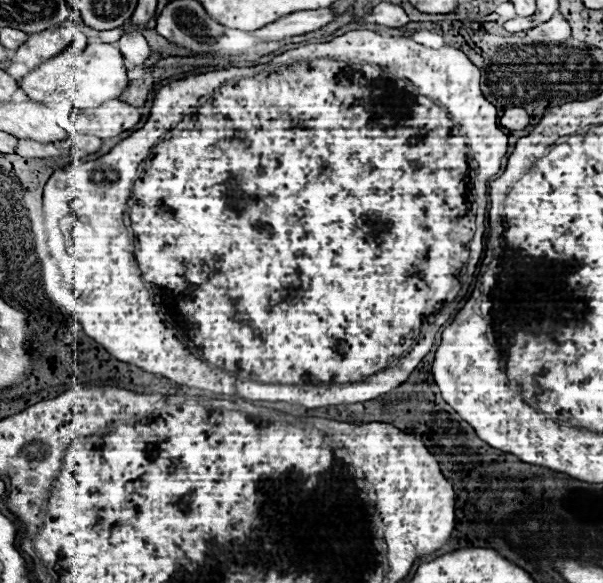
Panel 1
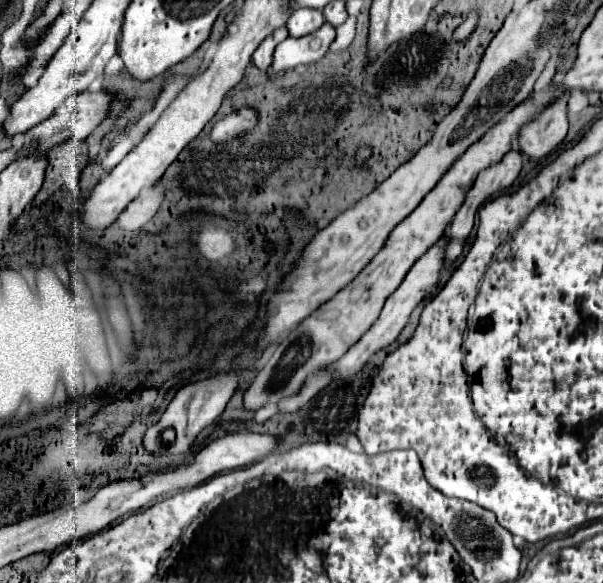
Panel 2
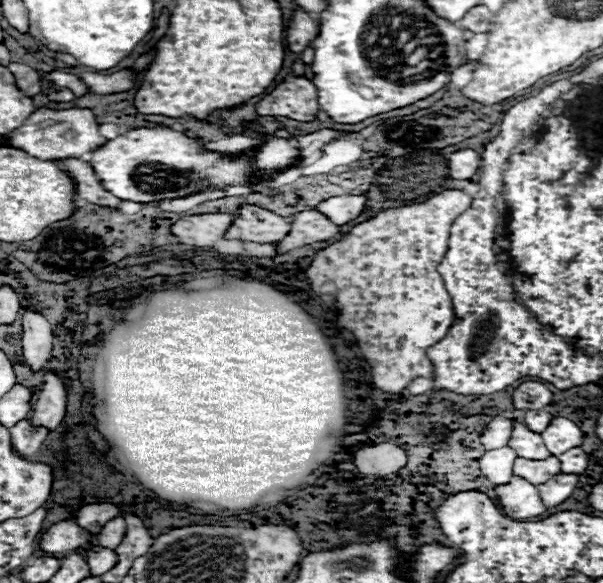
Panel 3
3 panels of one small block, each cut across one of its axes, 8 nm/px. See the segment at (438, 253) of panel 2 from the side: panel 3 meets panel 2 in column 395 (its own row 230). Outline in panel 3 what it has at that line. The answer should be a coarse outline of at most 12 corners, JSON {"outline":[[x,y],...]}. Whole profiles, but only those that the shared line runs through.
{"outline":[[316,208],[294,216],[280,252],[326,242],[340,232]]}

